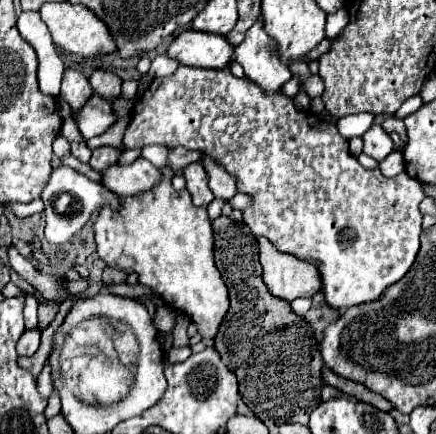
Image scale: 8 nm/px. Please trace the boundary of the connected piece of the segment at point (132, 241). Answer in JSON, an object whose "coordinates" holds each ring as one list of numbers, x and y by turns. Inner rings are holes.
{"coordinates":[[161,167,161,171,163,171,163,183,159,183,159,187,155,187,151,193,135,199,121,197,119,211,105,207,97,215,93,227,97,253,109,267,121,269,125,273,135,271,139,275,139,283,155,289,155,293,159,293,171,309,181,309,191,321,195,321,201,337,215,339,219,325,229,311,229,293,213,259,213,225,207,215,207,207,195,207,189,195,183,197,183,193,171,191,173,171,169,171,167,167]]}

